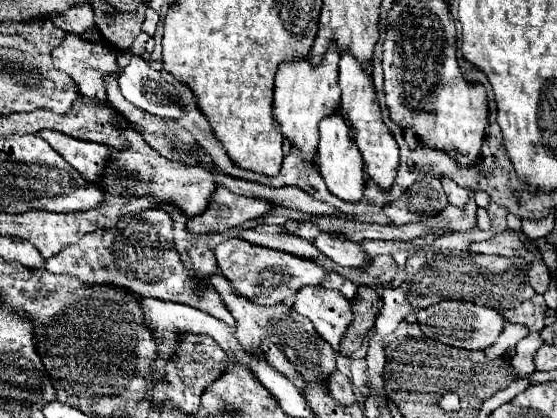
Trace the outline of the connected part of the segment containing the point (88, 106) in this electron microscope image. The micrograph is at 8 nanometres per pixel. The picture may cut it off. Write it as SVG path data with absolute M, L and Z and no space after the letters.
M77 94L71 110L67 114L53 114L51 110L33 110L29 112L29 124L33 132L39 132L43 128L51 128L57 132L63 132L67 136L73 136L77 140L87 140L87 142L97 142L97 144L107 144L113 150L127 150L129 142L125 138L123 126L115 124L115 110L109 106L99 106L97 100L87 100L83 94Z

